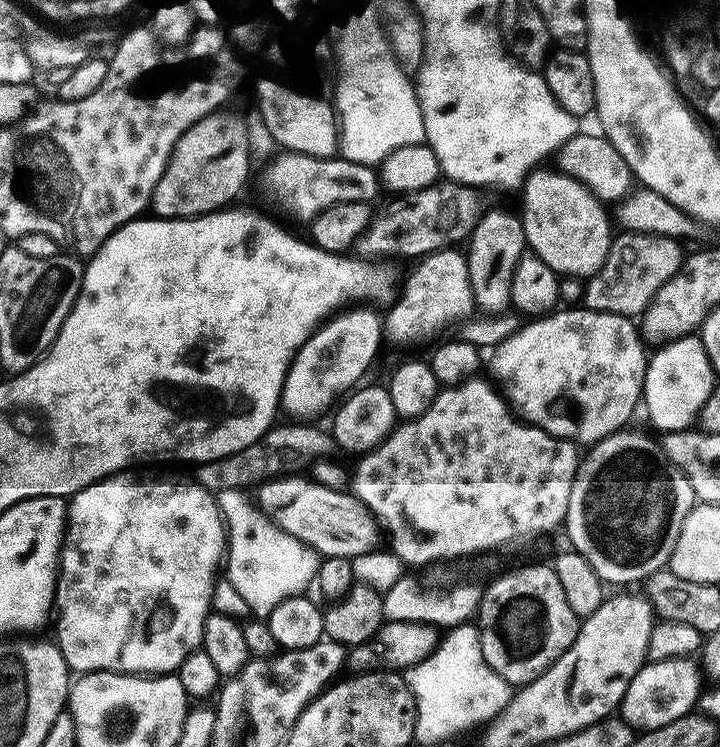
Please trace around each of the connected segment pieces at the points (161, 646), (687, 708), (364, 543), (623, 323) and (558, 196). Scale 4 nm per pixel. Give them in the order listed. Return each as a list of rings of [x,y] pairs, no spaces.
[[[117,474],[110,476],[102,480],[97,480],[95,484],[86,486],[81,492],[76,493],[71,497],[68,504],[68,523],[64,529],[64,543],[60,546],[60,559],[58,561],[58,575],[56,577],[56,598],[54,601],[54,616],[57,616],[56,620],[56,636],[54,635],[55,643],[59,644],[60,652],[64,656],[65,662],[68,663],[69,669],[73,673],[83,674],[85,672],[102,672],[105,670],[116,670],[125,674],[172,674],[175,673],[182,666],[182,662],[191,652],[197,651],[201,647],[204,638],[204,623],[206,618],[210,614],[212,607],[212,585],[214,583],[214,577],[217,575],[216,567],[221,567],[222,557],[226,552],[226,525],[224,523],[224,517],[220,515],[220,505],[217,497],[213,493],[201,487],[201,485],[195,482],[189,482],[189,484],[147,484],[144,480],[131,480],[128,474]]]
[[[683,656],[673,660],[654,660],[634,674],[618,709],[621,720],[633,730],[645,730],[666,726],[678,718],[689,715],[697,707],[702,695],[700,688],[702,668],[695,659]]]
[[[280,474],[268,478],[255,489],[255,503],[283,532],[298,538],[321,557],[358,558],[377,547],[378,525],[375,516],[351,491],[327,488],[302,474]]]
[[[583,306],[565,308],[568,308],[565,312],[556,310],[525,323],[510,338],[497,344],[491,353],[492,368],[509,405],[527,423],[560,440],[591,446],[597,440],[621,431],[631,418],[636,403],[641,403],[646,353],[640,341],[641,333],[629,317],[595,312]]]
[[[533,170],[525,178],[522,185],[524,197],[520,200],[521,208],[518,208],[527,247],[560,276],[592,276],[602,262],[606,262],[606,254],[614,239],[613,221],[610,216],[608,221],[605,205],[586,185],[579,184],[561,170],[540,171]]]

